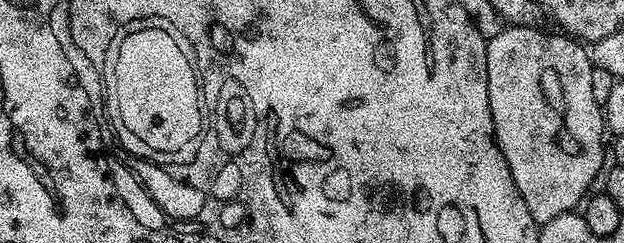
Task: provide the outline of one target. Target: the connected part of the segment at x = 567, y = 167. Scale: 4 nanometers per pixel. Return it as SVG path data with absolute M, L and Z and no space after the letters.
M508 25L487 39L487 75L495 138L509 164L509 172L513 172L517 192L529 204L533 220L542 224L553 220L553 216L572 213L588 197L599 169L600 174L604 169L605 123L602 105L593 96L590 75L593 67L588 47L566 33L546 34L539 29L538 25Z

